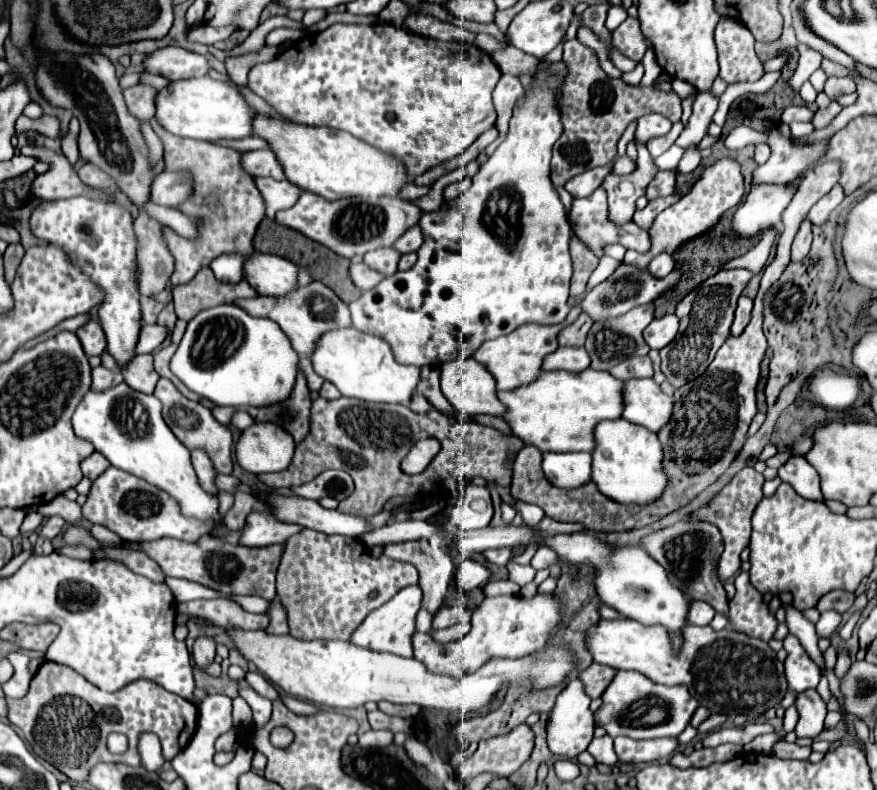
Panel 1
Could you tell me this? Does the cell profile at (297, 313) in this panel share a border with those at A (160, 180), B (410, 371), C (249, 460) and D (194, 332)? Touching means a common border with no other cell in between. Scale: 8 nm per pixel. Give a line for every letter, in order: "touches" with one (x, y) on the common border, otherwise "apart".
A: apart
B: touches (323, 335)
C: apart
D: touches (271, 320)

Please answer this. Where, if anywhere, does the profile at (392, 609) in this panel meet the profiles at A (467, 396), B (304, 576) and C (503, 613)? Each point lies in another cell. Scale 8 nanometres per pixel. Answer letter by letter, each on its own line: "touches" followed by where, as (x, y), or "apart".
A: apart
B: touches (380, 606)
C: touches (411, 644)

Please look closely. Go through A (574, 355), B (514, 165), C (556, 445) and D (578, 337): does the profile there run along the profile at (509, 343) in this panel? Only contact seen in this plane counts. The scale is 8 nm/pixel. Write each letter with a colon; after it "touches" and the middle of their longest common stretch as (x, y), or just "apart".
A: touches (547, 354)
B: touches (520, 326)
C: touches (521, 385)
D: touches (563, 327)

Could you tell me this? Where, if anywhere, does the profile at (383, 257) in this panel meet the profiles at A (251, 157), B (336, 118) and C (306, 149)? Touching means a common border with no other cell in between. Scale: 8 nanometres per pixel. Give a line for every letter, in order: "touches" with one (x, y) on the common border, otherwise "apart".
A: apart
B: apart
C: apart

